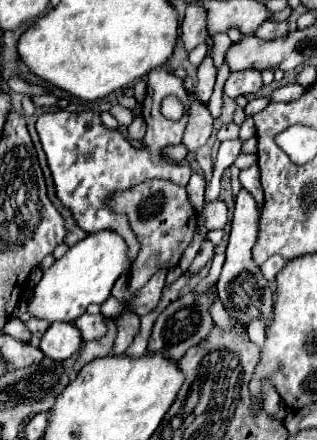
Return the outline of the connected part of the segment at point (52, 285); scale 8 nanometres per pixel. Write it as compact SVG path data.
M101 230L97 234L89 234L43 272L41 282L35 286L35 300L29 304L29 314L47 322L77 320L85 314L89 304L103 304L111 296L115 280L129 272L129 264L127 244L117 232Z

